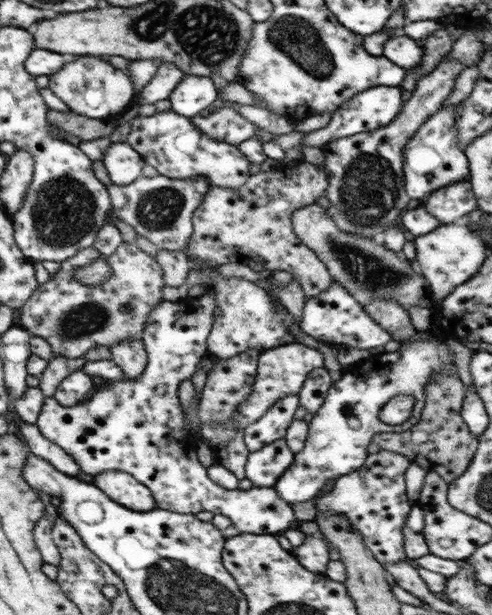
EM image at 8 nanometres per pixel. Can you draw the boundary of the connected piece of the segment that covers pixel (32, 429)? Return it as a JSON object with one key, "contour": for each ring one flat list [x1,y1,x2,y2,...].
{"contour":[[16,418,17,426,21,436,25,437,30,452,35,456,42,458,52,464,59,472,63,474,77,477,80,466,76,463,74,458,71,458,61,447,57,446,54,442,47,440,36,423,28,423,21,418]]}

